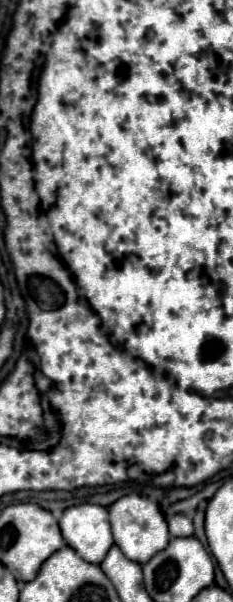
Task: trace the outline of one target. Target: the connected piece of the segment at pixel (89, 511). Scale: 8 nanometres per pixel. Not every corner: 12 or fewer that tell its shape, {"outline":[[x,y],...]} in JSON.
{"outline":[[81,503],[59,519],[63,539],[101,563],[113,545],[107,507]]}

